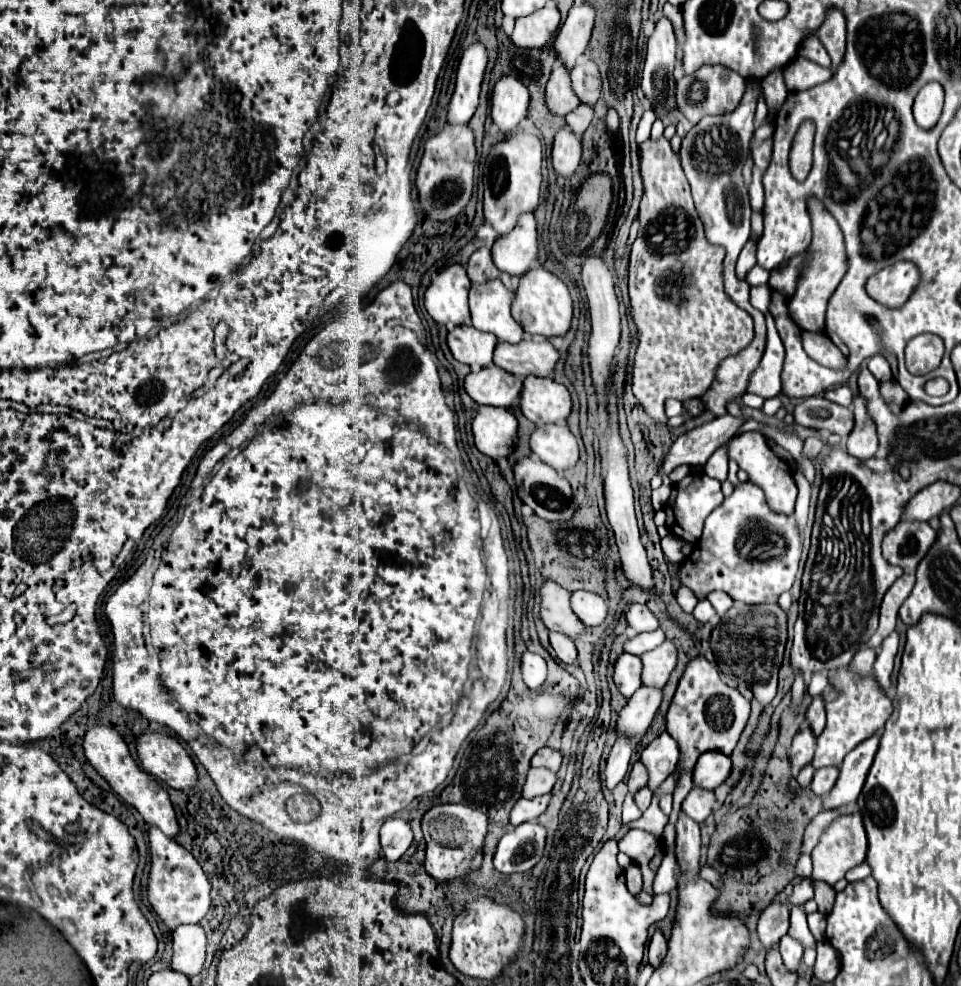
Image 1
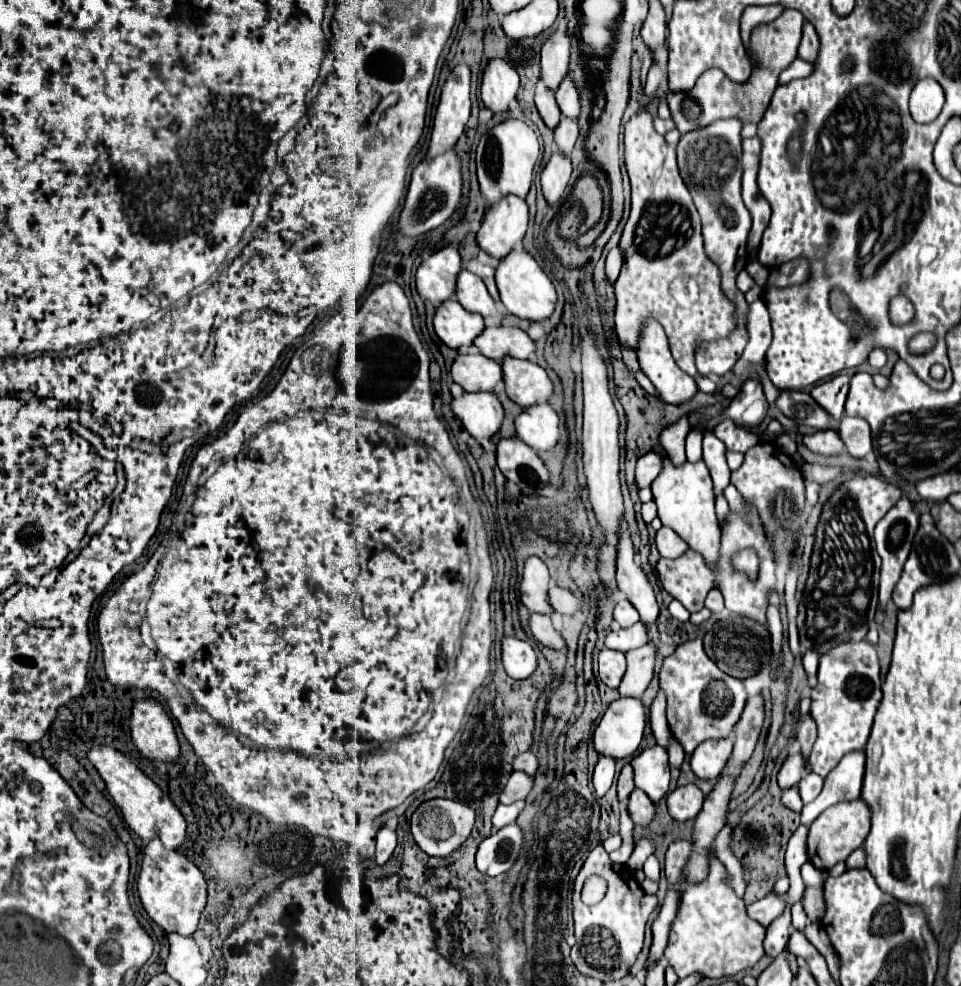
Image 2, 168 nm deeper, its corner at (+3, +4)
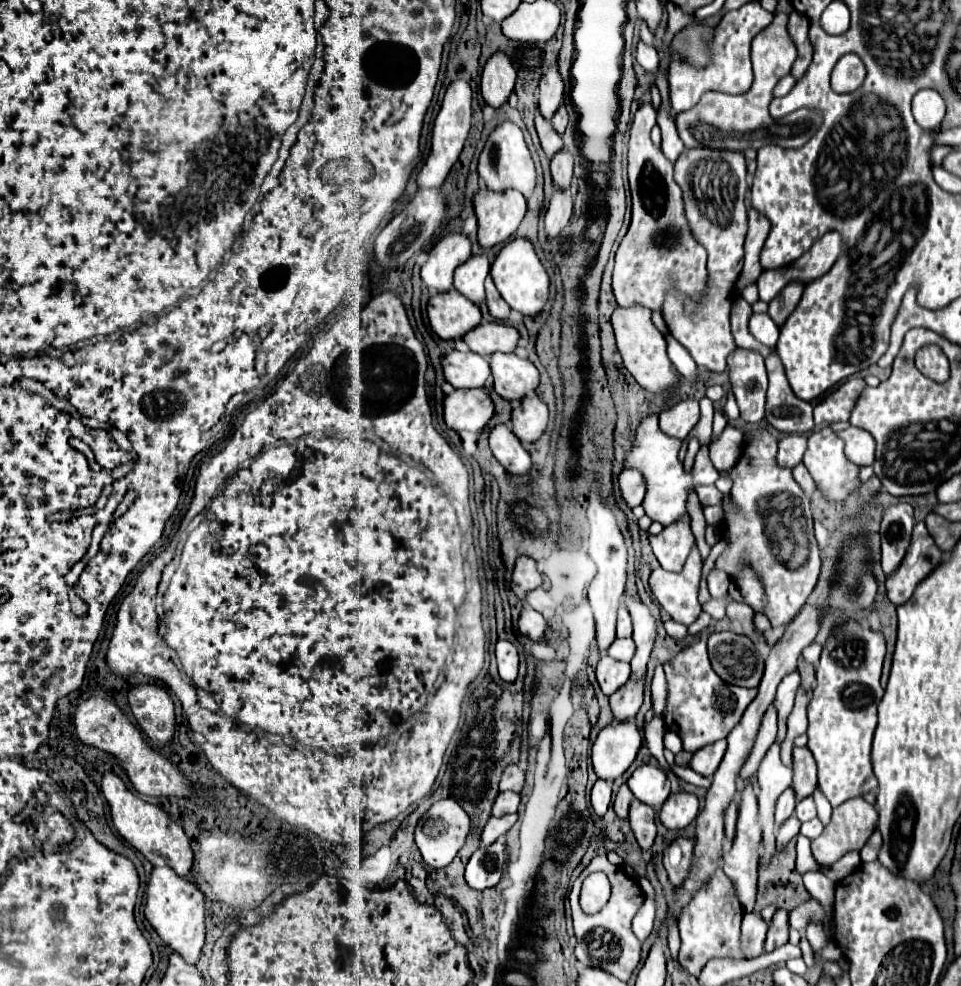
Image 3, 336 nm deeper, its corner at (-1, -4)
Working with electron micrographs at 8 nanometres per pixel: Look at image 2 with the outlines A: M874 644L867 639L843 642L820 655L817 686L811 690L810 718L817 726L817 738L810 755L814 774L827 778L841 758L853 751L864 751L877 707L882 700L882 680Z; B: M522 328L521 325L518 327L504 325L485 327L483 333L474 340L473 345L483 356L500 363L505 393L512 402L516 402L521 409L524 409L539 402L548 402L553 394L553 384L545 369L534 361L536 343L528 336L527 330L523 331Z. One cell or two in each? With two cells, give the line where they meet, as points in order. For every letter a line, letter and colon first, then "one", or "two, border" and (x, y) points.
A: one
B: two, border (533, 360), (504, 356), (499, 362)

